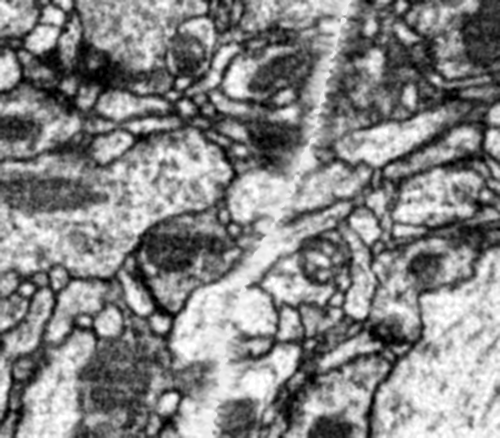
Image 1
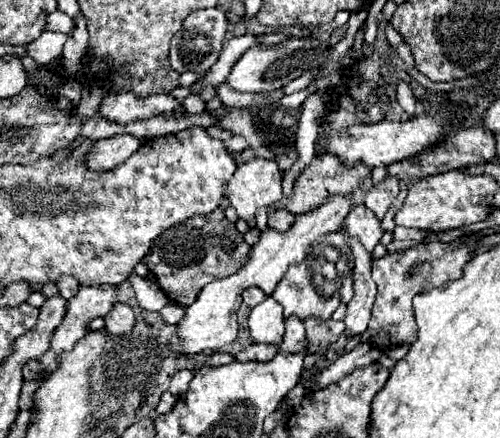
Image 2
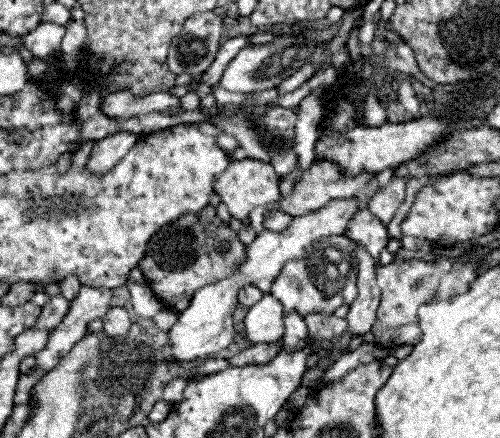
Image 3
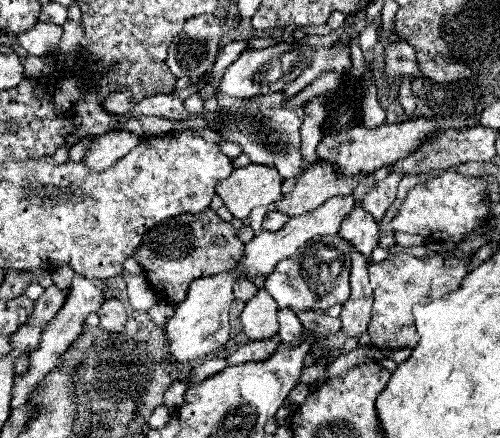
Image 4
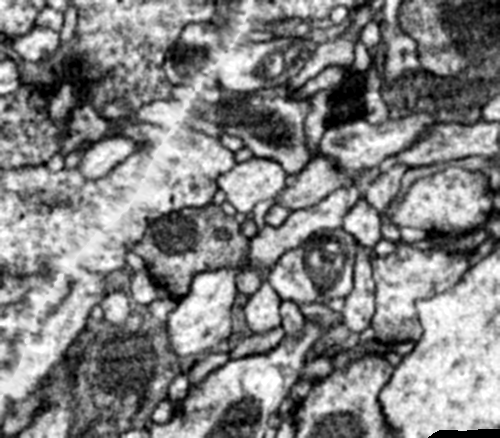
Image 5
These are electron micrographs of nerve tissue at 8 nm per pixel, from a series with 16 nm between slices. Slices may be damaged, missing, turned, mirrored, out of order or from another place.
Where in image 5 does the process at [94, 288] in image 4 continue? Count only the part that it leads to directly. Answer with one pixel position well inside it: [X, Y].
[48, 352]

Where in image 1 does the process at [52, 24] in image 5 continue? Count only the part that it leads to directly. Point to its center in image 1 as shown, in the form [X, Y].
[53, 16]

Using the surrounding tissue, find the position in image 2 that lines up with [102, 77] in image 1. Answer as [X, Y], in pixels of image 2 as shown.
[106, 80]

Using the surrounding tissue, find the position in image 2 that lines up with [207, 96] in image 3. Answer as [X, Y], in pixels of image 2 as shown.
[212, 97]

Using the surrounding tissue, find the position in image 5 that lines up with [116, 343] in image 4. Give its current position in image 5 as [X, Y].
[119, 337]

